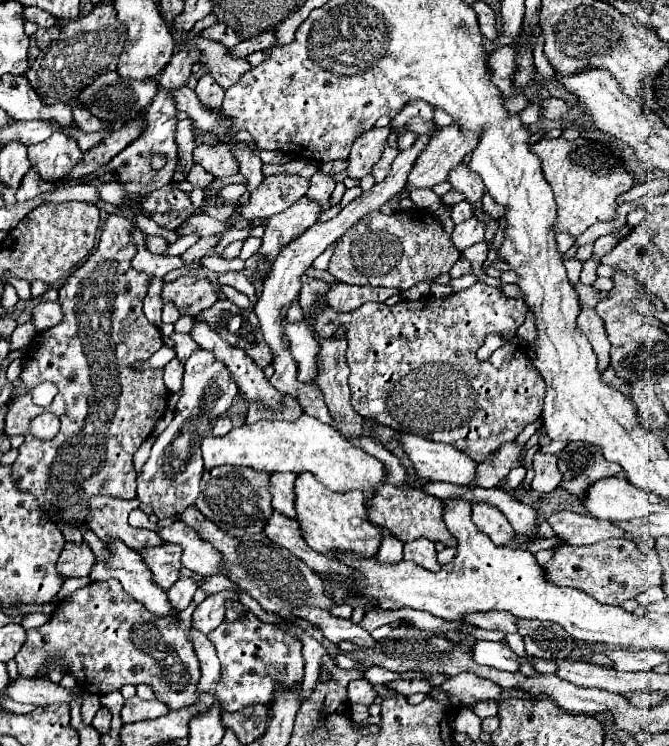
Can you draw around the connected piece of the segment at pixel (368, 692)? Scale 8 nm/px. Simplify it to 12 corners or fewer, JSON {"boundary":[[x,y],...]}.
{"boundary":[[367,679],[351,681],[349,703],[371,705],[377,693]]}

